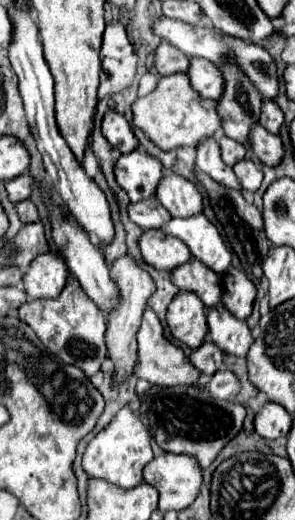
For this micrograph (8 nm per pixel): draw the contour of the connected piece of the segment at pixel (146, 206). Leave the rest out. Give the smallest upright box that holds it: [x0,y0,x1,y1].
[128,197,172,229]

